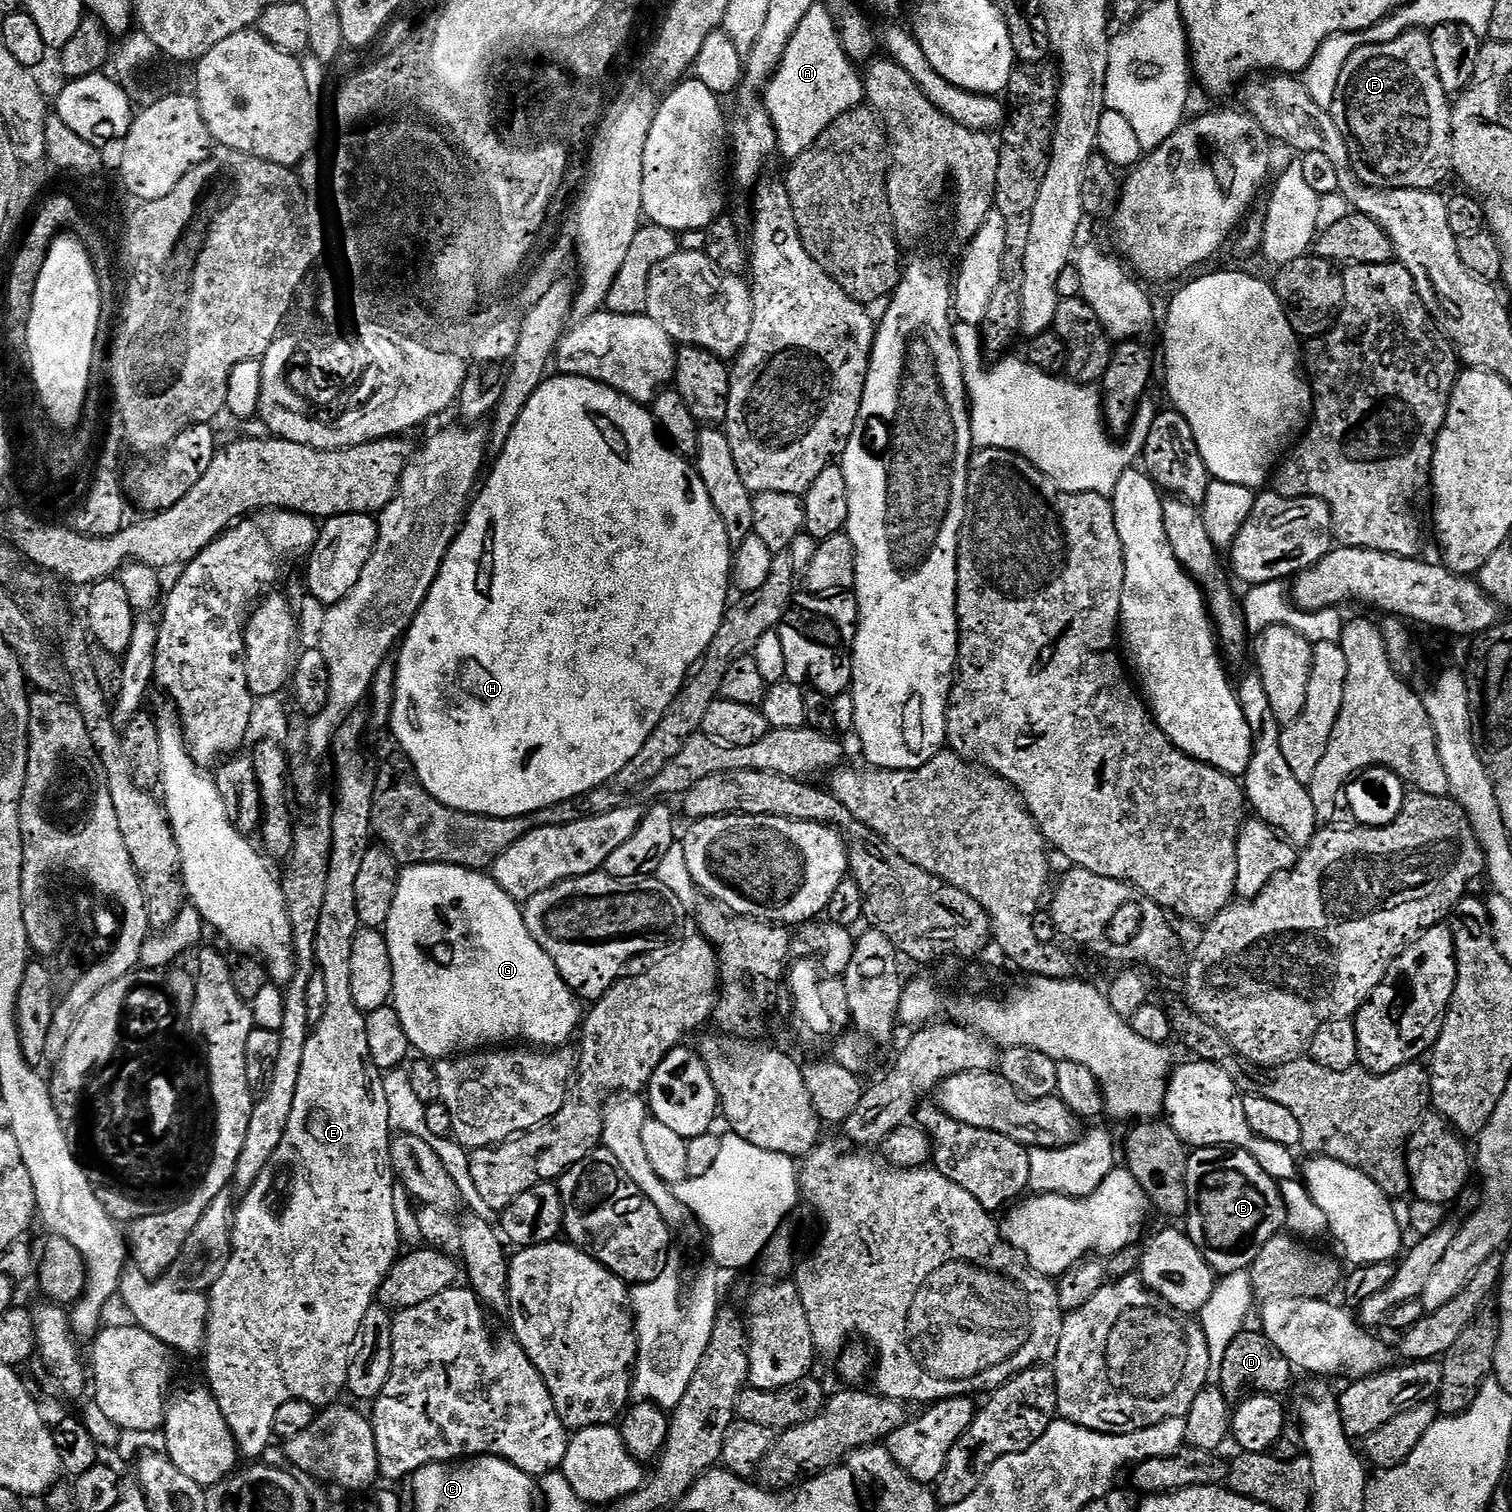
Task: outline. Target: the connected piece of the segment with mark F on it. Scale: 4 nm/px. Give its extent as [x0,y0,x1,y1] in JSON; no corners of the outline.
[1330,31,1453,189]

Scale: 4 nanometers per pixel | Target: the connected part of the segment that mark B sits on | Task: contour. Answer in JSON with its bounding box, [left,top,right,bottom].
[1186,1146,1288,1277]

